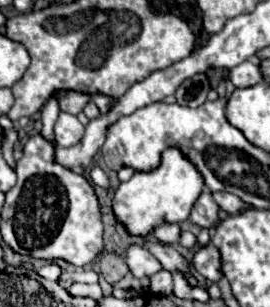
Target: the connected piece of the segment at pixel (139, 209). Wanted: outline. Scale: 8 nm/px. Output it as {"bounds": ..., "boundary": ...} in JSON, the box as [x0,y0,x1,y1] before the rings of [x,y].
{"bounds":[113,147,205,235],"boundary":[[[169,147],[163,153],[163,161],[153,171],[137,171],[129,181],[121,183],[113,197],[113,211],[117,219],[127,227],[131,235],[147,235],[163,221],[181,223],[189,217],[193,203],[205,189],[203,175],[183,155],[179,147]]]}

